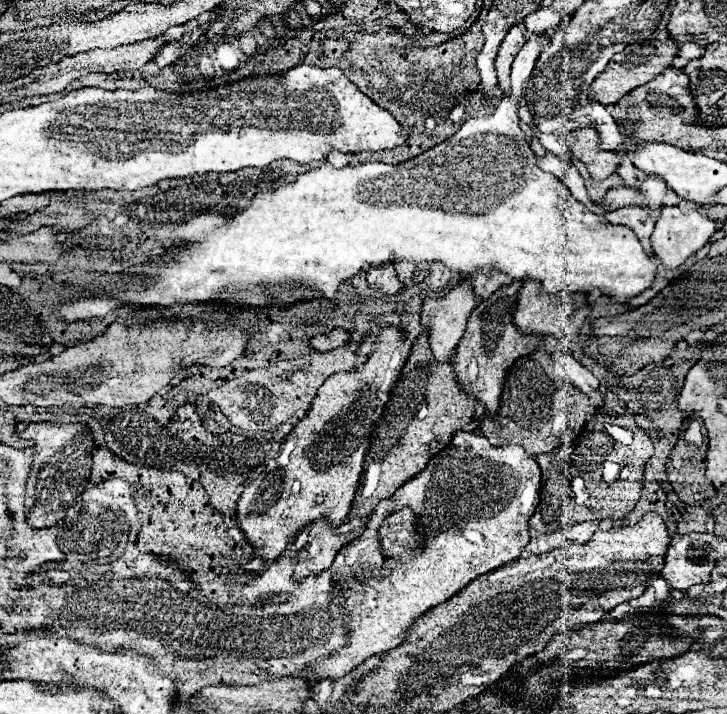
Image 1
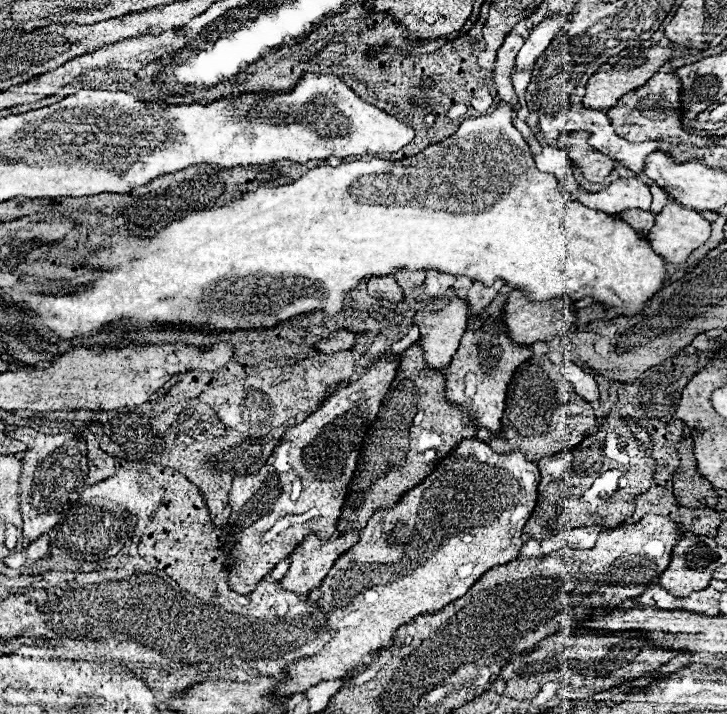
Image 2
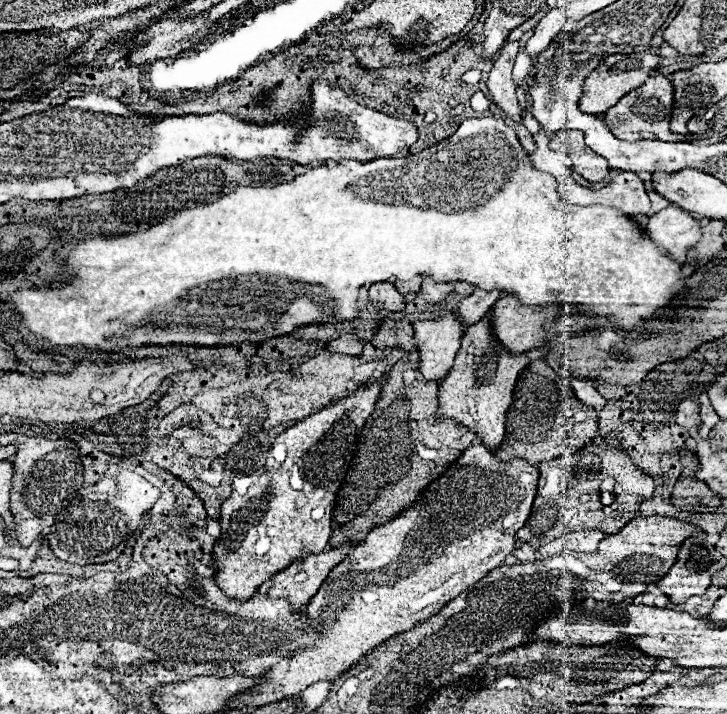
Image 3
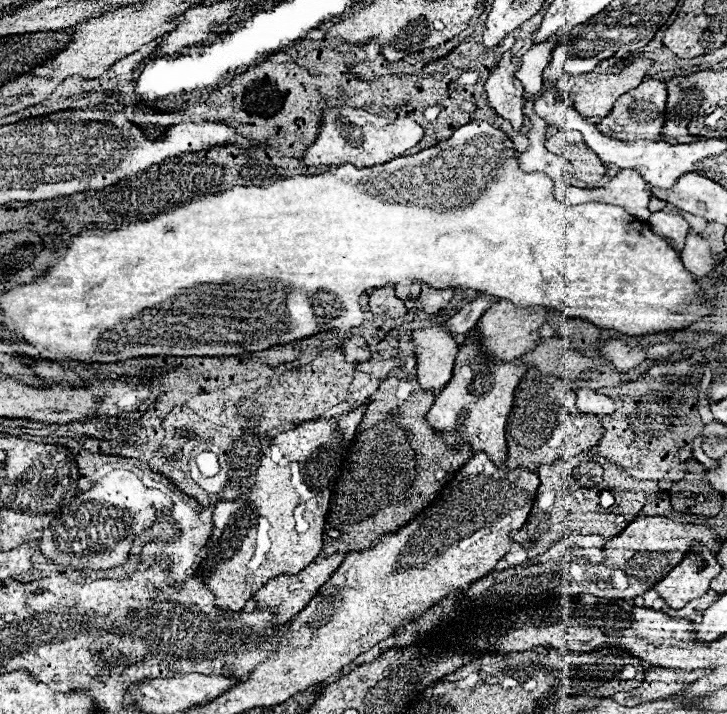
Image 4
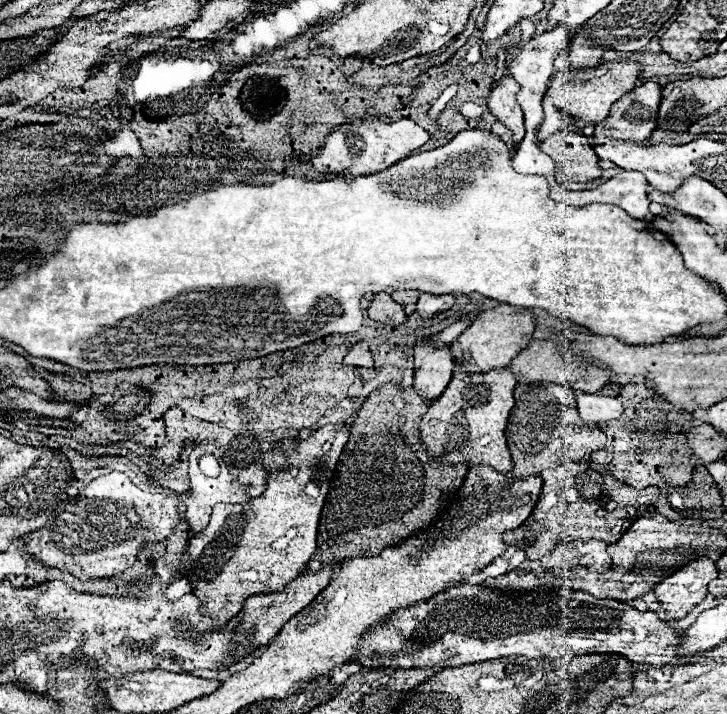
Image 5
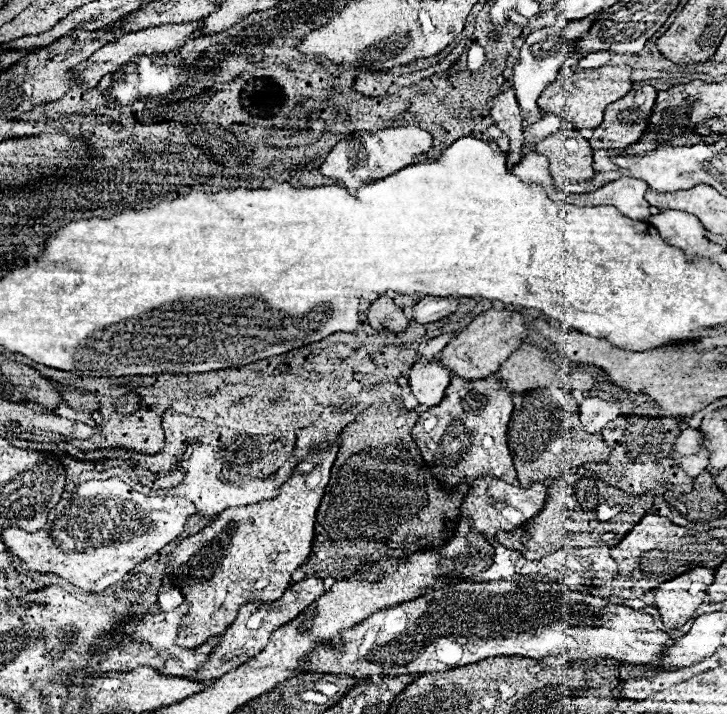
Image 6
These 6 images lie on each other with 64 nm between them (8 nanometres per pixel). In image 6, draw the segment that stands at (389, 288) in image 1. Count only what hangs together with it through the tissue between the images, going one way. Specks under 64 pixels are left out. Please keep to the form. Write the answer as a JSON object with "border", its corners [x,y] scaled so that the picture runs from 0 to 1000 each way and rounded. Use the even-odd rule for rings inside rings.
{"border":[[[525,412],[517,423],[512,423],[512,429],[506,431],[506,451],[512,454],[512,459],[523,462],[523,459],[534,459],[536,465],[553,465],[561,457],[561,448],[553,437],[550,429],[542,426],[539,417],[534,417],[531,412]]]}

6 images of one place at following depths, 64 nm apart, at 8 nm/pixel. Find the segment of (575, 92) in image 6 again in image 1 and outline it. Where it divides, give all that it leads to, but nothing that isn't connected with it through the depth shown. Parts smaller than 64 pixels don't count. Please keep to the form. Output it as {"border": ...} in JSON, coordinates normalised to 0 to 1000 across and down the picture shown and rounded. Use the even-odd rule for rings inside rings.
{"border":[[[922,50],[916,56],[883,56],[864,62],[853,76],[842,78],[834,98],[817,112],[814,137],[825,140],[828,146],[847,146],[867,126],[900,112],[905,104],[911,104],[911,98],[922,95],[930,78],[933,78],[933,59],[924,56]]]}

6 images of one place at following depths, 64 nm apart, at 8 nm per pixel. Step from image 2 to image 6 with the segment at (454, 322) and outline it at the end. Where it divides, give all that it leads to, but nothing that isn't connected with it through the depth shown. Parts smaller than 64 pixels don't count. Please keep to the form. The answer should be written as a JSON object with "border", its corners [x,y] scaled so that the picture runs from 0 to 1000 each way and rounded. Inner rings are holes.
{"border":[[[578,501],[564,521],[567,552],[575,557],[578,566],[586,566],[591,571],[608,560],[611,546],[619,538],[619,527],[619,518],[613,518],[613,513],[602,507],[602,501]]]}

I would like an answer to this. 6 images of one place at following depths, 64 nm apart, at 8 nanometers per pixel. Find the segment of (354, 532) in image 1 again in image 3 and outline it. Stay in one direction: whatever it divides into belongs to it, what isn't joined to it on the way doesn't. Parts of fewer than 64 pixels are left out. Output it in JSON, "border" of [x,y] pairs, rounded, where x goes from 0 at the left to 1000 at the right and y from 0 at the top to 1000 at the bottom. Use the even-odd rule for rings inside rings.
{"border":[[[476,759],[465,768],[454,768],[440,776],[421,773],[410,787],[380,804],[369,835],[393,835],[407,854],[415,852],[437,829],[454,798],[465,787],[470,787],[470,782],[476,782],[481,770],[484,759]]]}

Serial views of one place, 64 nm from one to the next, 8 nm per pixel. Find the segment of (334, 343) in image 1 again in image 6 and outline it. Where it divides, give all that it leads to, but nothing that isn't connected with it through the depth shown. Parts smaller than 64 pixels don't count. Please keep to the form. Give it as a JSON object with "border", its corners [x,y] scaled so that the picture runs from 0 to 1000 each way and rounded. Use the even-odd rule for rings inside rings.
{"border":[[[498,485],[492,487],[484,499],[470,504],[470,515],[484,518],[484,521],[501,521],[501,524],[512,524],[514,521],[514,507],[509,504],[506,490]]]}

